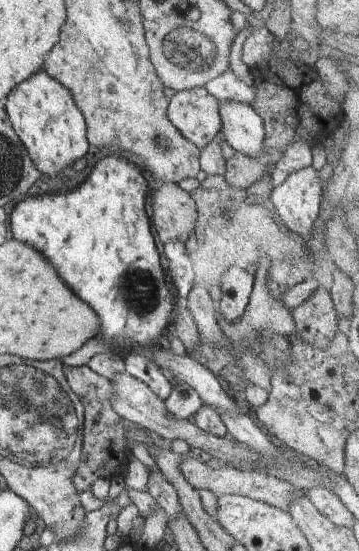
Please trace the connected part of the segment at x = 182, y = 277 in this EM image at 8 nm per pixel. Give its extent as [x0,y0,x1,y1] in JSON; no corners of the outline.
[163,241,195,301]

